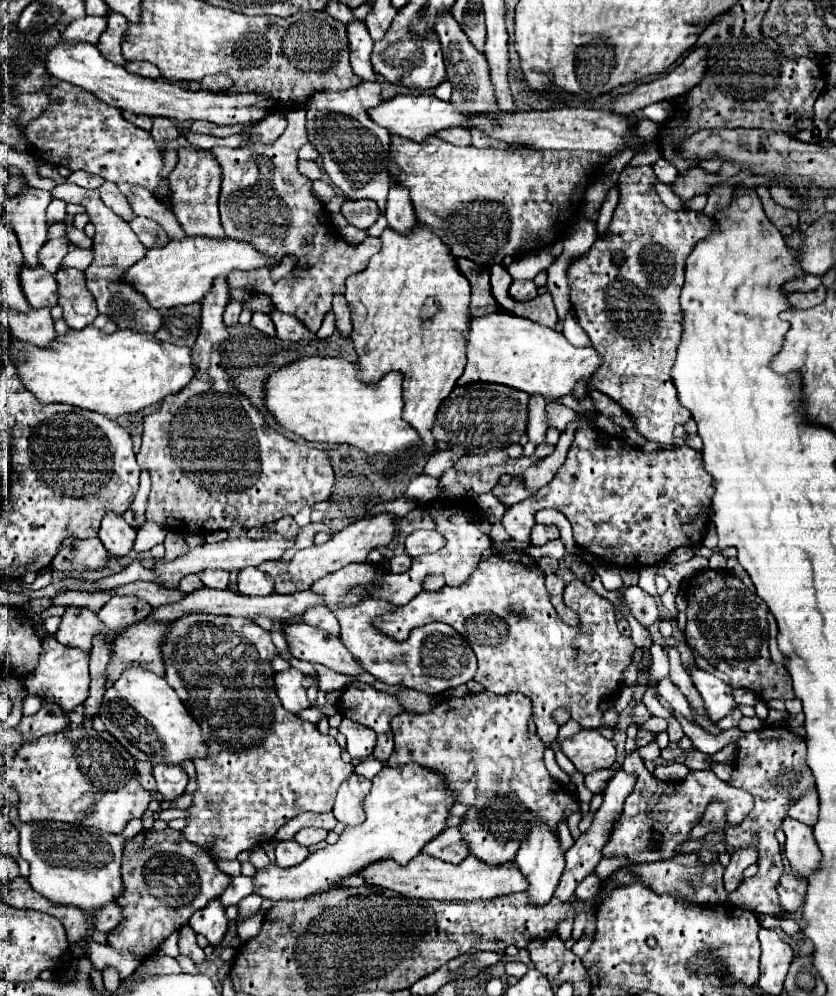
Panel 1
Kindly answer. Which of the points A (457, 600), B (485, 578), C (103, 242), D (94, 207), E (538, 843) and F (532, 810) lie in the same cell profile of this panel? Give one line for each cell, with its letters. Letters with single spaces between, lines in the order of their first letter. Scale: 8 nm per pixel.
A B
C D
E
F

